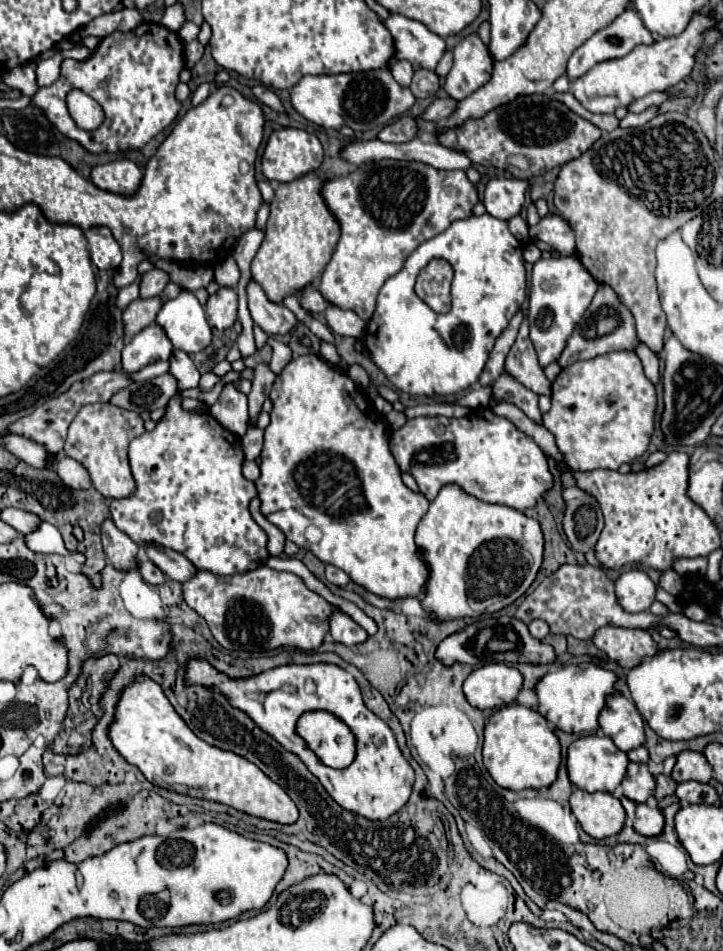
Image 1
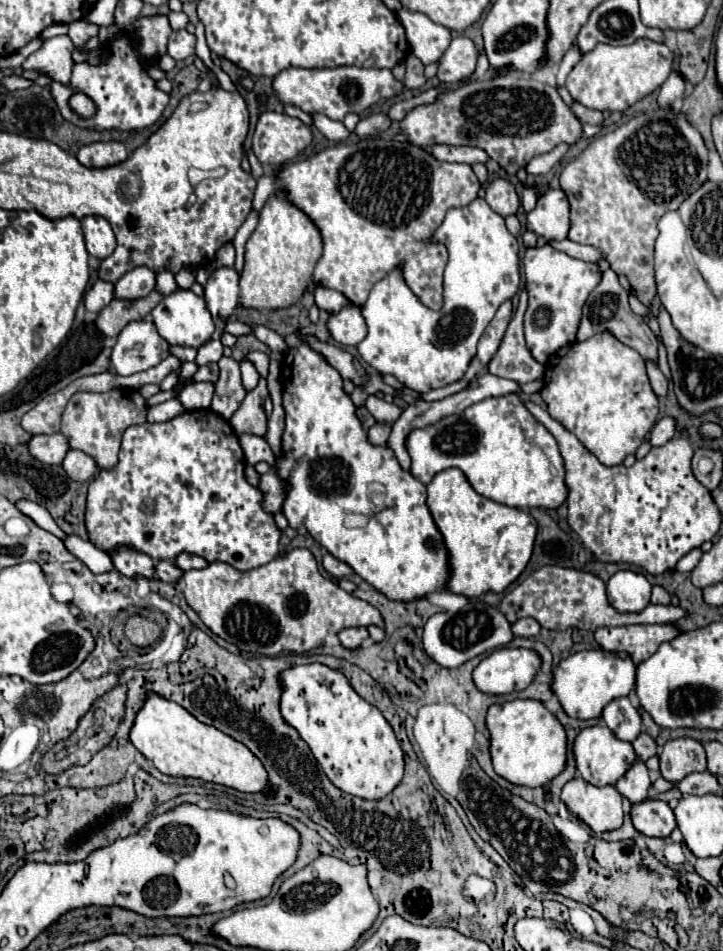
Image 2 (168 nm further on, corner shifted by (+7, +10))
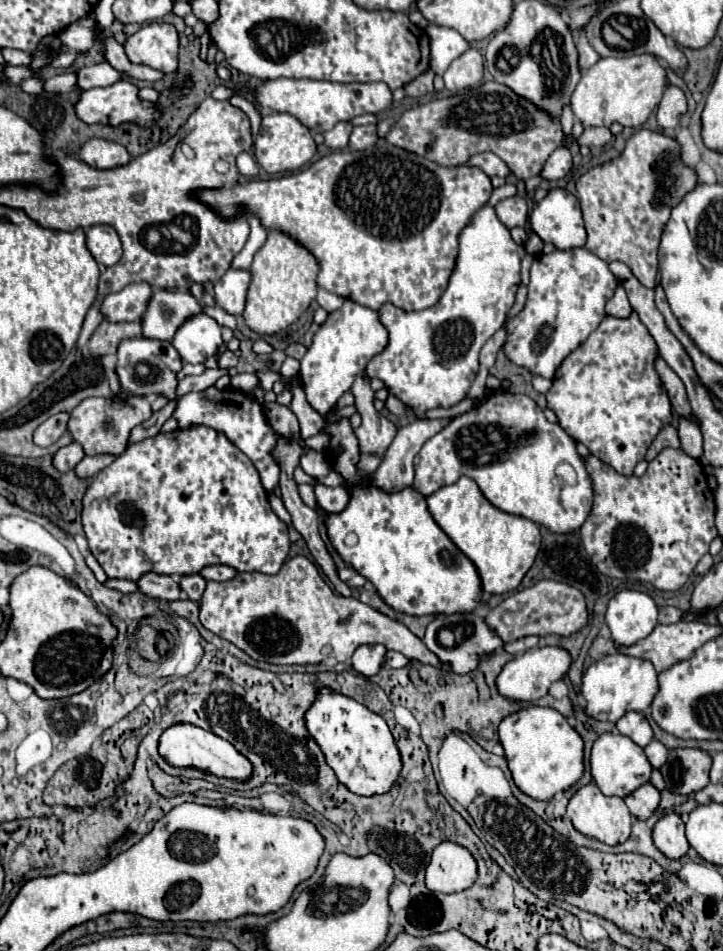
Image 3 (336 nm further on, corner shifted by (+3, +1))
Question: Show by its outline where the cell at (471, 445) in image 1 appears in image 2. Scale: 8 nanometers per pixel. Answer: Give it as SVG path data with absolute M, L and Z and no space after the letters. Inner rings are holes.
M517 394L497 396L497 398L485 398L467 410L463 410L459 416L445 416L439 422L415 428L409 432L405 440L407 452L411 456L411 474L421 480L423 484L429 484L431 478L445 470L445 468L459 468L467 476L469 484L475 492L479 492L485 498L491 498L495 502L501 502L505 506L513 508L557 508L567 498L567 486L565 486L565 472L563 472L563 460L557 448L555 438L525 410L523 402Z

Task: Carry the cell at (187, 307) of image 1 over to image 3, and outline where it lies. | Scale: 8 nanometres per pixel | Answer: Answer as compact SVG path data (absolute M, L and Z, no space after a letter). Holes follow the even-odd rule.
M205 313L187 319L173 337L173 347L185 363L205 363L221 345L221 327Z

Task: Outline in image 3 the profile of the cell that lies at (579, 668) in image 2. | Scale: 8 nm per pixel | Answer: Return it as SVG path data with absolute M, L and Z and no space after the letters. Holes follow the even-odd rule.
M615 653L599 659L583 673L581 695L587 699L587 715L599 721L619 721L627 711L645 711L657 695L657 671L653 663L625 653Z

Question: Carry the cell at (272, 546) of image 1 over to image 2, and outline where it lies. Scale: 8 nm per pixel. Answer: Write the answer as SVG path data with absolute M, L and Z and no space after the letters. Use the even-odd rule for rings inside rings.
M267 472L267 474L261 474L257 488L263 492L263 502L261 502L263 510L269 514L277 514L285 498L285 482L279 480L273 472Z

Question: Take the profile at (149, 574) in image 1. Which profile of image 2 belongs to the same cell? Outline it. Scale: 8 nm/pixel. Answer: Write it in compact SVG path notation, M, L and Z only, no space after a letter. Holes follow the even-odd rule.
M159 560L159 562L155 562L155 576L163 582L176 583L183 576L183 572L173 562Z

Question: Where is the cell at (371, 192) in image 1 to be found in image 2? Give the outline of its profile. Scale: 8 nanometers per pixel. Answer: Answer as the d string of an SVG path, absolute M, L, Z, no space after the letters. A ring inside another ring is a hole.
M393 128L373 138L321 150L303 162L291 162L279 172L281 190L285 190L289 200L299 206L321 230L325 252L313 272L313 282L317 286L337 290L345 294L351 304L363 306L371 286L397 264L403 264L407 286L425 306L439 310L443 306L443 273L447 264L447 248L443 244L431 244L429 238L433 230L443 222L449 208L467 206L477 198L481 184L469 164L439 162L423 148L409 142L395 142L391 136Z

